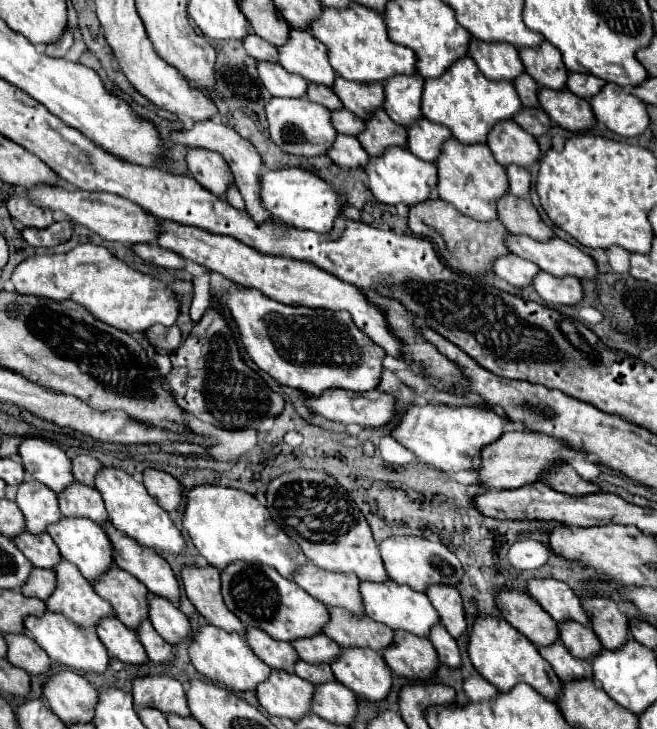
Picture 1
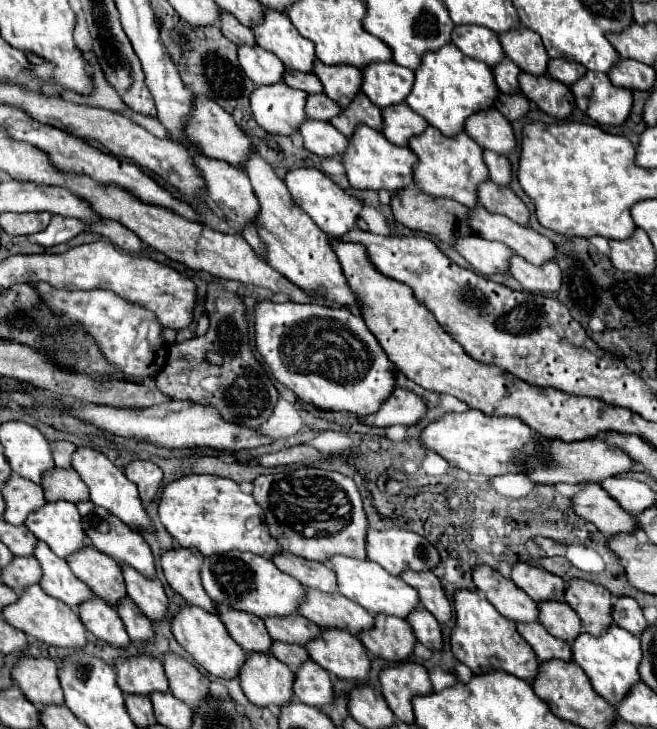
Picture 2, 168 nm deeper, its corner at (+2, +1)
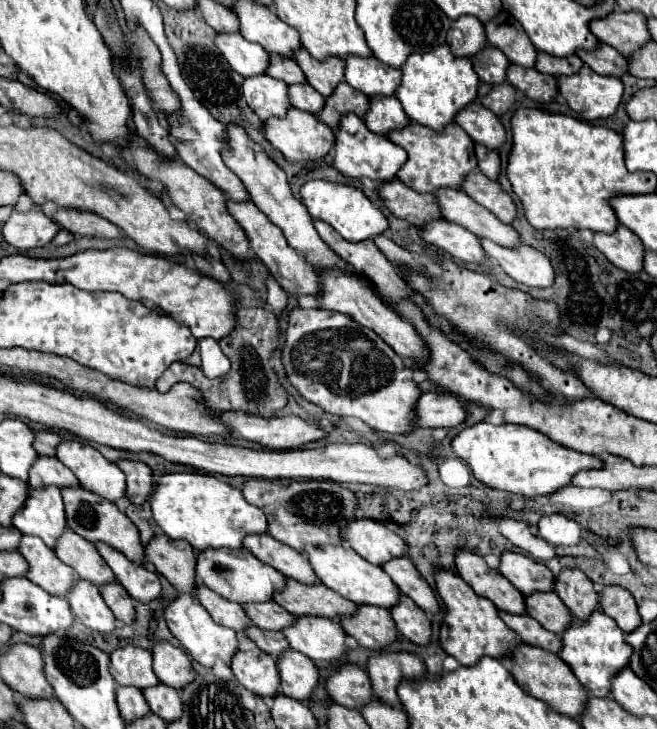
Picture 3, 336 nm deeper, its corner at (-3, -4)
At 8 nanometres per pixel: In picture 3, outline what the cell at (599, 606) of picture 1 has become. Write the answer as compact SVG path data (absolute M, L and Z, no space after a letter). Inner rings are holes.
M563 568L555 576L553 590L579 620L585 620L593 610L599 608L599 592L593 588L593 582L577 568Z

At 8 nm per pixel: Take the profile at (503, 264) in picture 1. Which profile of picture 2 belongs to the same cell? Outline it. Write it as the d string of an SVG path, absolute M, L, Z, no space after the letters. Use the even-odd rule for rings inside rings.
M478 235L460 237L454 247L482 275L508 273L510 255L516 255L510 247L496 241L486 241Z

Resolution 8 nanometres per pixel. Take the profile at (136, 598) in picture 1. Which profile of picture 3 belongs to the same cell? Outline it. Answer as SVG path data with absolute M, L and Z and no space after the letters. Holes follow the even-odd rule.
M67 528L63 536L59 536L59 544L55 544L53 552L61 562L71 566L79 574L79 578L89 580L97 586L107 584L115 578L111 568L99 556L97 548L91 542L83 540L79 534L71 532L71 528Z

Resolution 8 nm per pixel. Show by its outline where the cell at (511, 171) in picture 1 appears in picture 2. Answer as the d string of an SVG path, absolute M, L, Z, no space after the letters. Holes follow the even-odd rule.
M484 151L484 161L490 169L490 179L496 185L510 185L510 181L512 181L512 163L508 161L508 157L492 153L492 151Z

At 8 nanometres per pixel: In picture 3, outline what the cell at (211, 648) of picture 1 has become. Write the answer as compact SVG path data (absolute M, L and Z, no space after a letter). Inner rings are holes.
M177 594L171 604L165 608L165 622L171 634L181 642L181 646L191 654L193 660L199 664L211 668L215 660L221 660L223 664L229 664L235 650L237 650L237 638L231 628L223 628L221 624L215 624L209 616L209 612L195 600L195 596Z

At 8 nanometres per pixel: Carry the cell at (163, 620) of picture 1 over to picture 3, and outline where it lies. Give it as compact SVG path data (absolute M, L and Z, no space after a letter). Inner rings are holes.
M95 544L95 548L113 570L115 580L129 592L131 598L135 598L137 602L151 602L161 594L161 582L155 572L147 570L143 564L127 560L127 556L107 544Z

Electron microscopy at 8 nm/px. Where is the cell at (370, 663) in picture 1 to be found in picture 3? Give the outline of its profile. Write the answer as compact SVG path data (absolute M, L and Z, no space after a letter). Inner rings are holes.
M323 616L295 618L295 624L281 632L293 650L309 656L313 662L339 662L347 650L341 624L323 620Z

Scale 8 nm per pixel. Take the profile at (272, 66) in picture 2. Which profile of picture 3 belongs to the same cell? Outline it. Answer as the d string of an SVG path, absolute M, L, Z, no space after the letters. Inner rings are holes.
M239 32L217 34L215 46L223 54L223 58L227 58L229 66L245 78L265 74L265 68L269 66L269 54L259 44L243 40Z

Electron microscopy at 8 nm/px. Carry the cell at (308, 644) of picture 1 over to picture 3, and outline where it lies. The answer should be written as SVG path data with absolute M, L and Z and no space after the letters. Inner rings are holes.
M269 600L269 604L243 604L243 610L247 610L249 620L263 630L281 630L295 622L295 616L273 600Z

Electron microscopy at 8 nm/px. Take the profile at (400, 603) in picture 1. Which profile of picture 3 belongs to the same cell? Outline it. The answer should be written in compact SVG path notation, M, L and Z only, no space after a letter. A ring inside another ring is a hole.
M307 546L303 548L307 554L307 560L317 574L317 578L331 590L339 592L343 598L353 600L355 604L371 604L371 606L381 606L381 608L391 608L399 600L399 588L391 582L391 578L383 572L381 566L367 564L353 548L347 546Z

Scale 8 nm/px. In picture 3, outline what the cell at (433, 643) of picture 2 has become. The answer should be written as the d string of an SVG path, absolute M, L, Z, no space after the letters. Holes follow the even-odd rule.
M401 594L399 602L389 608L389 614L397 630L413 644L427 644L431 640L431 622L411 598Z

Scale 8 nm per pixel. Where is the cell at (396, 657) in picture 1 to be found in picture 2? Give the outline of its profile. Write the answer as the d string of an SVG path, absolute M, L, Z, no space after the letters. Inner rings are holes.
M376 615L374 627L360 635L360 641L366 645L372 657L380 657L388 663L404 663L414 653L416 637L410 631L410 625L392 615Z

